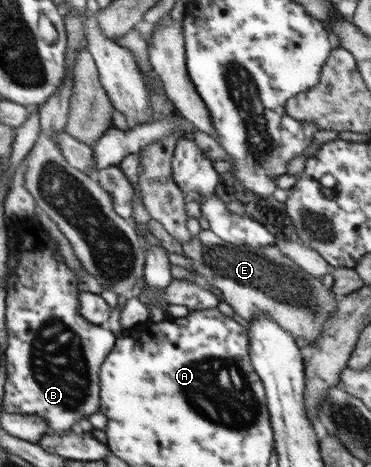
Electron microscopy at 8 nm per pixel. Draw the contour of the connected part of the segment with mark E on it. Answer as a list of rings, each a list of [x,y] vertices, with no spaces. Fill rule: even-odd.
[[[202,229],[190,241],[182,243],[182,254],[172,252],[168,254],[168,258],[174,266],[192,268],[205,286],[214,286],[214,288],[221,290],[221,300],[229,304],[233,311],[242,318],[252,321],[258,313],[268,313],[295,340],[298,337],[303,337],[310,344],[319,338],[322,329],[324,329],[324,321],[334,313],[336,303],[338,303],[339,296],[334,294],[332,288],[323,284],[322,278],[314,278],[312,274],[302,270],[296,262],[292,262],[292,259],[288,258],[286,254],[282,254],[276,244],[270,244],[264,248],[249,249],[226,242],[212,231]]]

